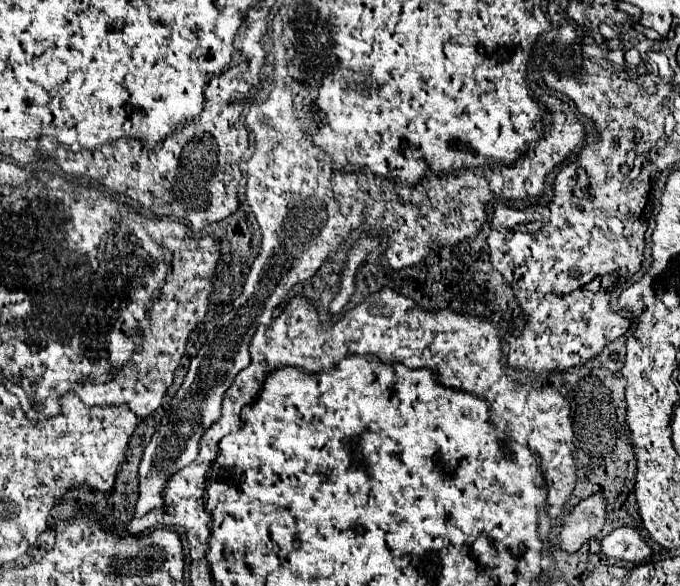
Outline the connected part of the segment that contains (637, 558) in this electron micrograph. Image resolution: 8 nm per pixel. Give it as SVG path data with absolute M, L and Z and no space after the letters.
M632 527L614 529L610 535L606 535L600 541L600 551L606 557L618 559L618 561L632 561L632 563L642 563L652 555L652 549Z

